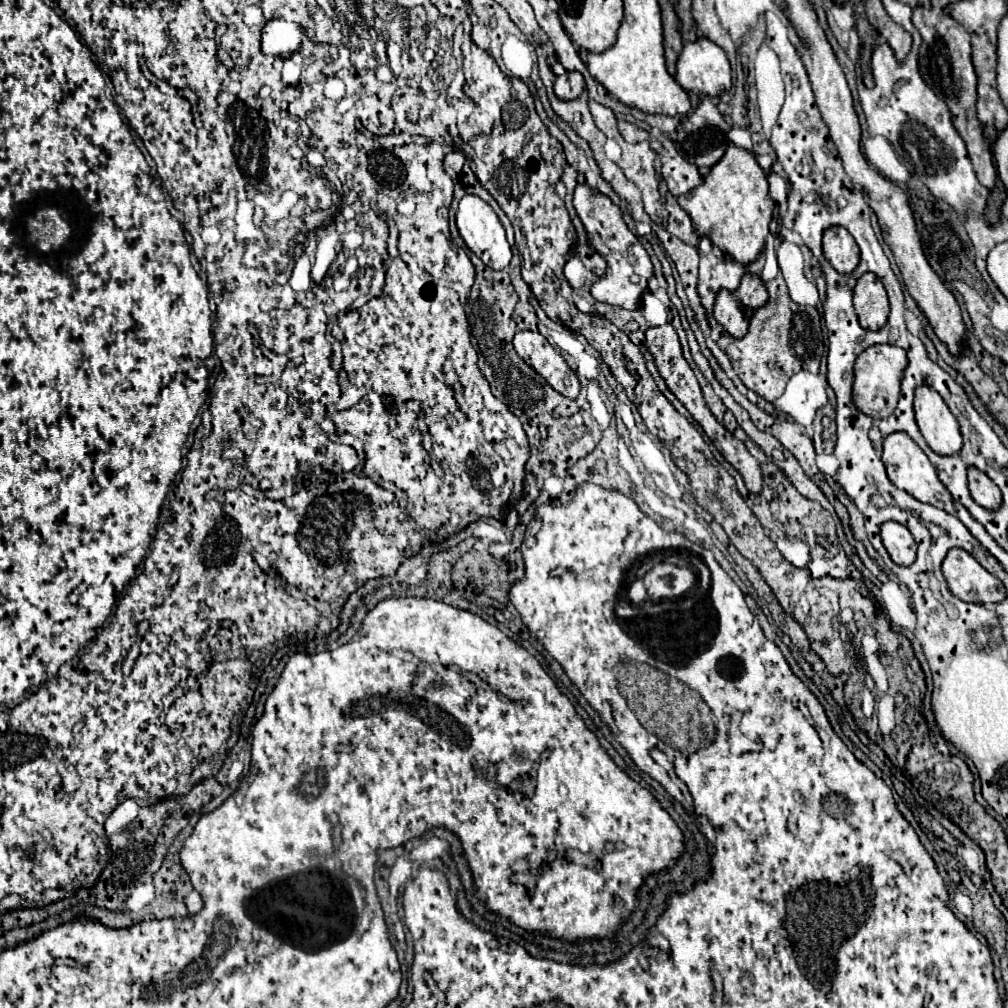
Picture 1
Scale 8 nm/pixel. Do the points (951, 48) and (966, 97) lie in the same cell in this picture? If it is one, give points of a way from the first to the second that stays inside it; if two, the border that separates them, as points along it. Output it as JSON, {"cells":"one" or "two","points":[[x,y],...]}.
{"cells":"one","points":[[956,73]]}

